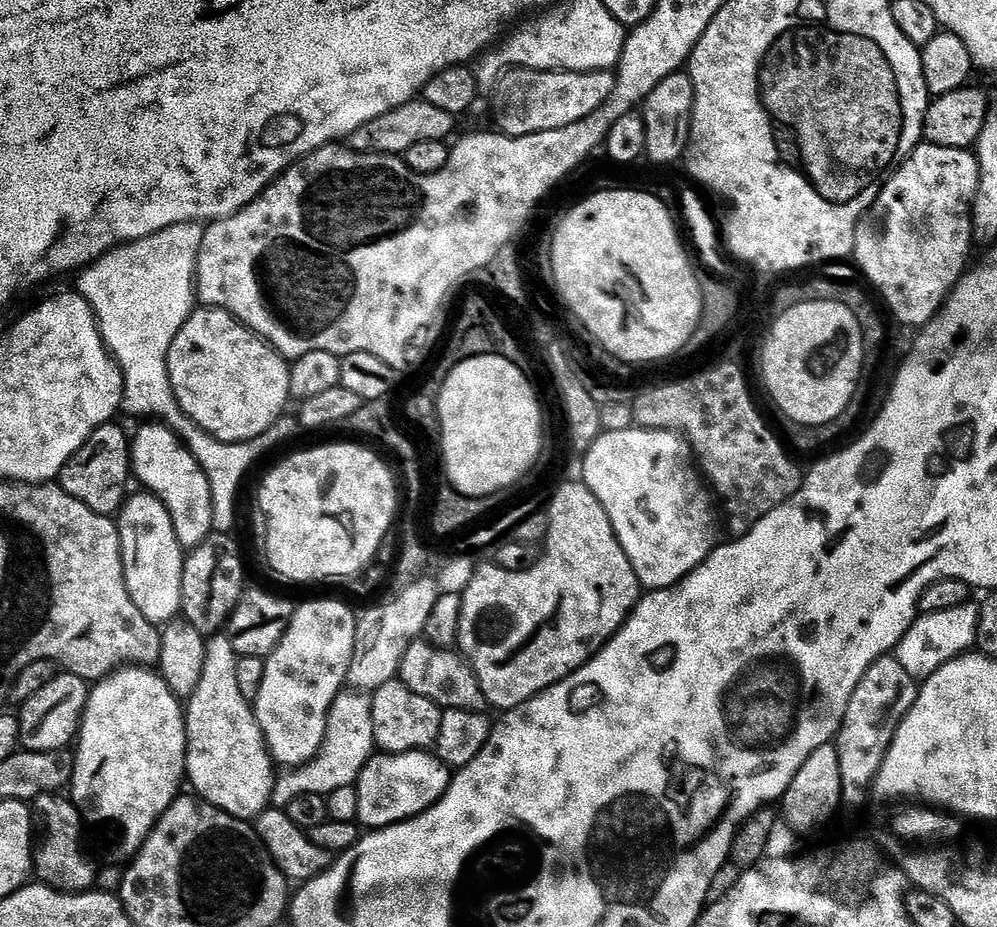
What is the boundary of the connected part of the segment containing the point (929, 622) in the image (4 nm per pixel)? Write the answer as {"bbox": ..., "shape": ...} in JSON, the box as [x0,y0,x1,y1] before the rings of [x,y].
{"bbox":[894,602,980,682],"shape":[[[959,602],[955,606],[932,614],[919,615],[894,650],[895,659],[909,678],[922,682],[945,665],[967,653],[976,642],[977,618],[980,617],[977,603]]]}

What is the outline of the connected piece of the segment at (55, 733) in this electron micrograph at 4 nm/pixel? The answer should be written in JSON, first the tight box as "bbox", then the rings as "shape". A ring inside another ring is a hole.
{"bbox":[18,670,89,753],"shape":[[[71,670],[61,671],[42,690],[25,701],[18,712],[20,743],[29,752],[59,753],[79,737],[80,724],[84,720],[84,711],[88,705],[89,681]]]}

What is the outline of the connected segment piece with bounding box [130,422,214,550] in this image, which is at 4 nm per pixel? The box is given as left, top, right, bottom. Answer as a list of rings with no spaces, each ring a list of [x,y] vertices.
[[[144,422],[130,440],[130,468],[145,484],[151,495],[157,496],[174,522],[181,548],[197,548],[214,529],[214,498],[210,494],[208,475],[202,470],[187,444],[163,422]]]

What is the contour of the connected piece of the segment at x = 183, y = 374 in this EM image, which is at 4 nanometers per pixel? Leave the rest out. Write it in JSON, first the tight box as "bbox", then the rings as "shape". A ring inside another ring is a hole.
{"bbox":[168,310,290,444],"shape":[[[196,310],[189,316],[188,321],[182,326],[182,330],[178,330],[178,334],[174,338],[174,342],[170,346],[170,354],[168,355],[168,377],[172,383],[172,392],[176,395],[178,406],[185,414],[191,418],[199,428],[210,433],[216,440],[221,440],[227,444],[241,444],[247,440],[253,440],[259,436],[265,435],[271,429],[277,420],[285,415],[284,407],[290,404],[288,391],[290,390],[290,374],[288,373],[290,364],[283,356],[279,356],[268,347],[259,337],[252,335],[243,325],[237,323],[236,319],[228,312],[219,310]]]}

